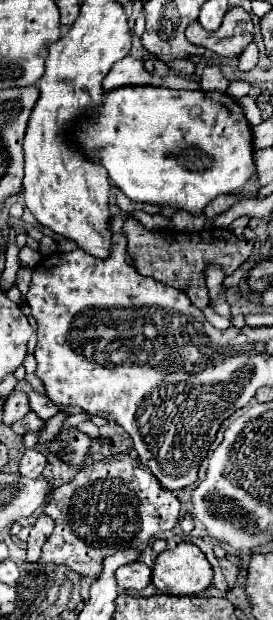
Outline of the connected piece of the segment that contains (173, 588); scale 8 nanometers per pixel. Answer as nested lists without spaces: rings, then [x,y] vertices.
[[[180,542],[156,556],[152,584],[162,594],[196,596],[212,584],[212,568],[198,546]]]

